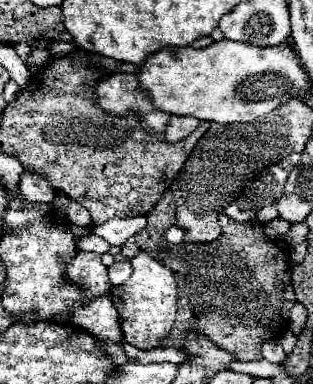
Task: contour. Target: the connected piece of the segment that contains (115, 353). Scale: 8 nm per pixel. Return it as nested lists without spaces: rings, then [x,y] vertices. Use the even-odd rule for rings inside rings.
[[[104,342],[104,344],[102,344],[102,350],[106,352],[106,356],[108,356],[114,364],[124,364],[124,362],[128,360],[120,344],[110,344],[110,342]]]

